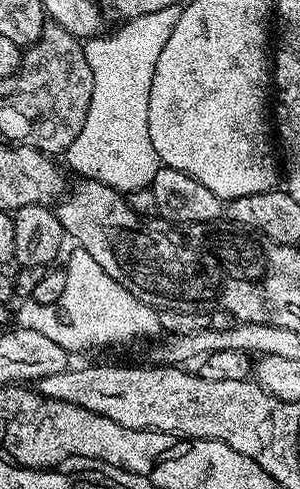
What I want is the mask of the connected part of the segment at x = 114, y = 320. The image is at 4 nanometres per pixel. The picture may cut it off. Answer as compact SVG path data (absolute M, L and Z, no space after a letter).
M75 248L73 252L70 262L65 262L64 265L66 270L64 295L60 295L60 299L54 305L41 305L33 299L19 300L18 309L16 305L17 328L40 331L40 335L52 339L52 343L60 343L60 347L64 347L71 354L82 353L85 349L98 349L101 345L126 345L129 341L138 341L141 337L150 337L154 332L156 334L159 332L159 310L136 299L132 291L120 287L120 283L116 283L116 279L112 279L108 271L104 271L104 267L100 267L100 263L96 263L96 259L88 255L88 251Z

